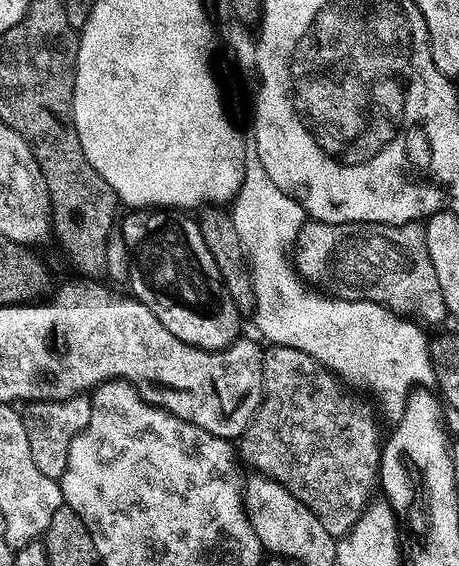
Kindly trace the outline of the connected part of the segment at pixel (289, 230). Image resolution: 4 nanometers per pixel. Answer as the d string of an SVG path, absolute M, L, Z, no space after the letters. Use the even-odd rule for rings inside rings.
M257 163L248 164L247 170L241 174L239 192L235 194L233 204L235 206L230 206L229 212L233 227L237 227L237 235L243 244L243 252L249 262L251 285L255 288L253 320L259 328L258 336L264 342L267 340L267 343L305 351L305 355L320 361L344 382L352 381L355 385L365 385L380 393L388 415L391 419L398 419L412 390L430 386L430 381L432 384L436 380L429 337L411 322L413 320L392 313L384 305L368 301L341 301L316 291L300 276L293 264L293 246L299 240L299 232L303 230L305 214L292 197L285 195L285 191L281 191L281 187L277 187L277 183L265 175L265 167Z

